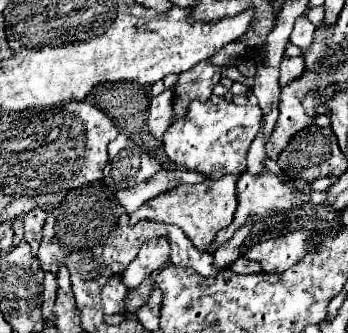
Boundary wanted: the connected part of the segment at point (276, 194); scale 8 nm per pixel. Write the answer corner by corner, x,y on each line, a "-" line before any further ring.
243,172
241,178
239,178
239,182
237,182
239,206
237,206
237,212
234,214
233,222
229,224
227,228
217,233
215,240
209,244
207,250
213,252
213,250
219,248
223,242
227,242
239,226
245,224
247,220
251,220
250,216
255,216
255,222
259,222
259,220
263,220
263,218
275,214
275,212
289,210
289,208
295,208
295,206
305,204
305,202
309,200
309,192
311,192
309,182
305,182
305,180
295,180
295,184
297,184
297,190
291,190
289,186
283,184
281,176
275,176
275,174
271,174
271,172
267,172
267,176
247,176
247,172

